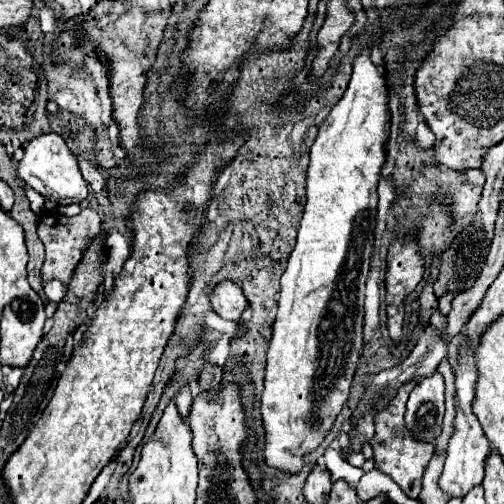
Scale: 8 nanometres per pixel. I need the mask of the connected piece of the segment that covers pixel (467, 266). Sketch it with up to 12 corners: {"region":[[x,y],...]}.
{"region":[[480,223],[440,257],[436,297],[462,291],[482,271],[490,241]]}

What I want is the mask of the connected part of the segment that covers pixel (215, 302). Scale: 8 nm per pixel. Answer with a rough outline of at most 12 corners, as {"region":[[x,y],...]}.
{"region":[[220,281],[208,293],[214,311],[240,321],[246,297],[234,281]]}

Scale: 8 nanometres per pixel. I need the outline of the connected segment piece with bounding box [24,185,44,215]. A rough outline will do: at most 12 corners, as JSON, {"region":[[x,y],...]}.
{"region":[[32,187],[26,189],[26,197],[36,215],[44,211],[44,197]]}

